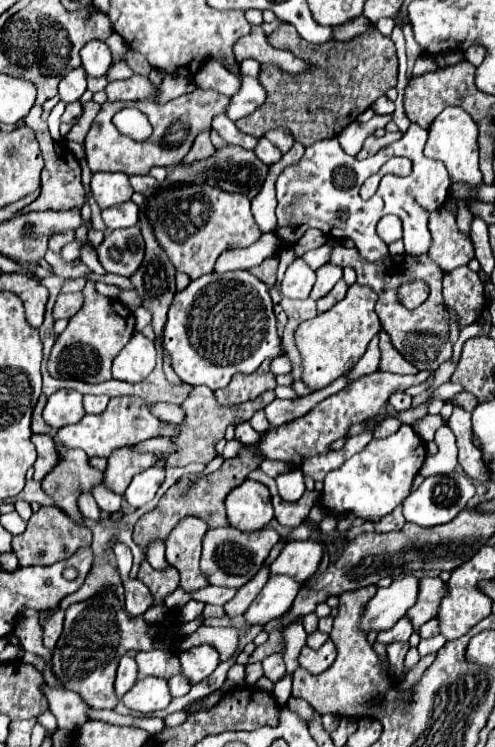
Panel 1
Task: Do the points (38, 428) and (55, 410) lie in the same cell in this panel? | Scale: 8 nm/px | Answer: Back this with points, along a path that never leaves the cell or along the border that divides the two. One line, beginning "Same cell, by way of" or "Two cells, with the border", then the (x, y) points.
Two cells, with the border (48, 397), (45, 409), (42, 413), (42, 417), (45, 419), (45, 422), (51, 428), (54, 428), (55, 432)

